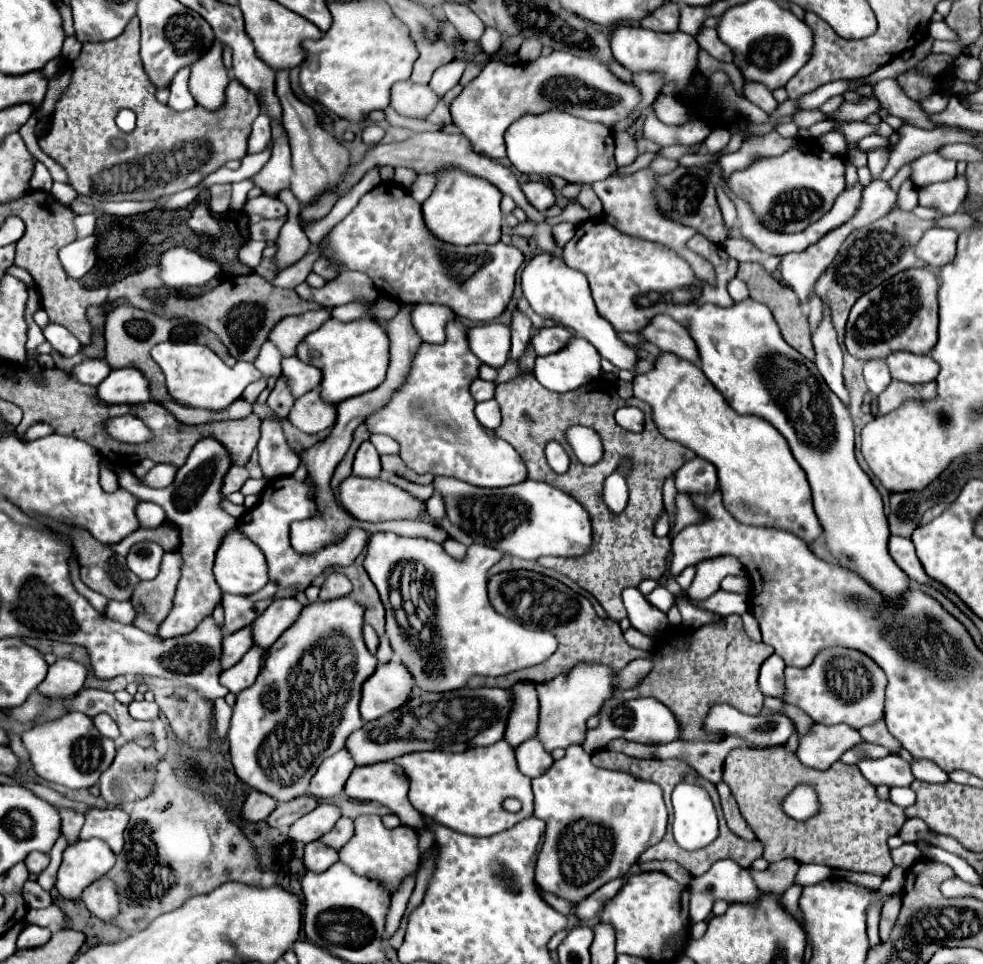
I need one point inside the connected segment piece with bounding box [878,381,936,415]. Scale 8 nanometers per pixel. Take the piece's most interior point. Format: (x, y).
(897, 391)

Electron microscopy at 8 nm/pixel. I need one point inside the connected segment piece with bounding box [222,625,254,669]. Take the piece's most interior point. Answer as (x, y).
(236, 645)

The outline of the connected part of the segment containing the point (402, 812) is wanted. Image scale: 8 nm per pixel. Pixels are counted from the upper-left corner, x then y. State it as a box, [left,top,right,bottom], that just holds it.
[346,761,424,829]

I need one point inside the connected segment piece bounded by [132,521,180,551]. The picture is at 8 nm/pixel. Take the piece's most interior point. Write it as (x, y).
(167, 535)

